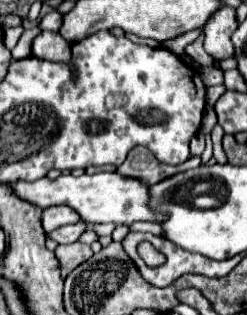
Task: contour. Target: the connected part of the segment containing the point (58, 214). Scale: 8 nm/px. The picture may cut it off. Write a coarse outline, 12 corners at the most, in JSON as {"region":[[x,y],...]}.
{"region":[[56,205],[42,211],[46,233],[68,223],[78,223],[80,215],[70,207]]}

